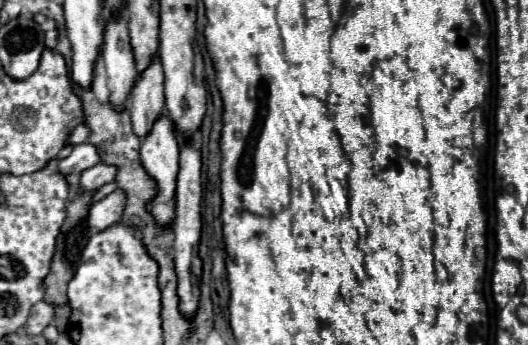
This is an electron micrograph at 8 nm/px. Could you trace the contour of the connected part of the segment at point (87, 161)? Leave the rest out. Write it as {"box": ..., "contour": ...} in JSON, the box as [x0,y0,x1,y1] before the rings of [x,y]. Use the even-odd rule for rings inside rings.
{"box":[58,143,102,175],"contour":[[[80,143],[72,149],[72,153],[66,159],[60,161],[58,167],[62,167],[62,173],[70,175],[70,173],[82,173],[100,161],[102,161],[102,157],[92,143]]]}

